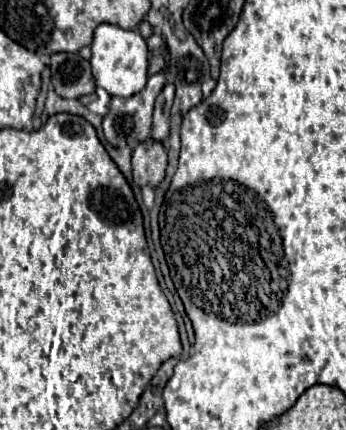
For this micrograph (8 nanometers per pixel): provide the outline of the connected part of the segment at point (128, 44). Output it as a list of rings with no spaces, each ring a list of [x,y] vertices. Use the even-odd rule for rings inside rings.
[[[100,24],[92,42],[92,74],[96,86],[104,88],[110,96],[132,96],[146,86],[148,80],[148,48],[138,30],[122,30],[112,24]]]

